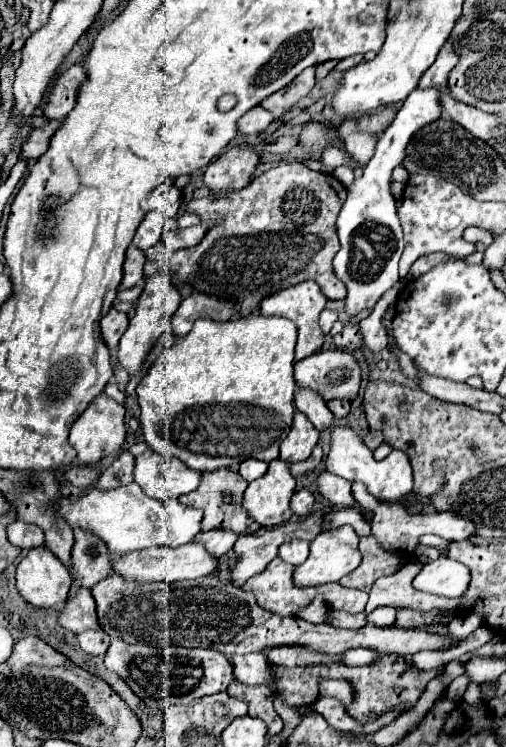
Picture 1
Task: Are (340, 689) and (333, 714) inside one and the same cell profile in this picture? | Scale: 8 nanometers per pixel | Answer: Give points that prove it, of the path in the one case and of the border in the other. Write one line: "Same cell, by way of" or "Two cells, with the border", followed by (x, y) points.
Two cells, with the border (317, 699), (335, 698), (338, 702), (341, 702), (341, 705), (344, 705), (345, 709), (347, 709)

